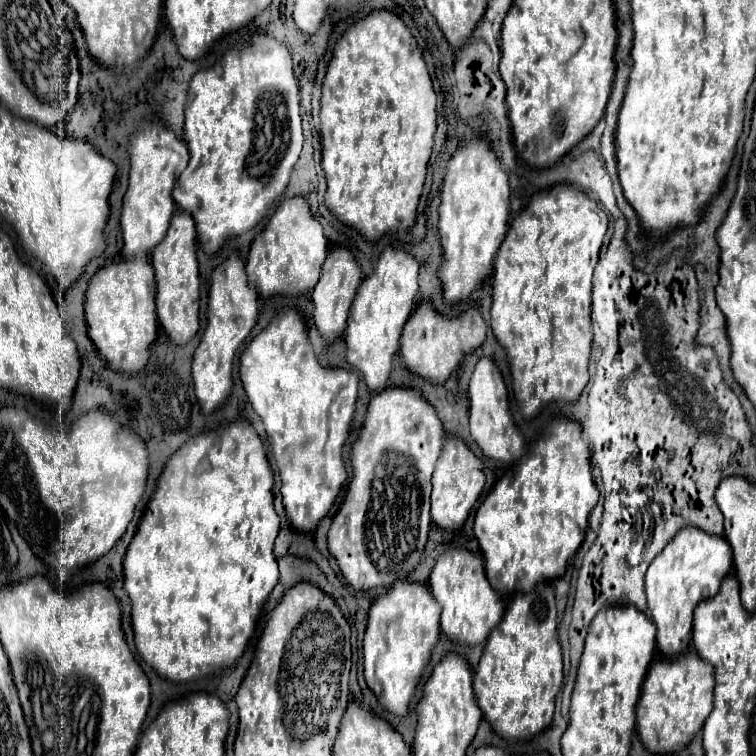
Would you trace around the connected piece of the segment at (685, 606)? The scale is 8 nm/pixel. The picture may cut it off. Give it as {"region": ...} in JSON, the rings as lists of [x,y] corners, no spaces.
{"region":[[[695,526],[681,528],[651,562],[645,574],[645,592],[649,616],[657,626],[657,650],[663,656],[681,656],[689,648],[695,606],[719,592],[731,566],[733,554],[729,542],[723,536],[711,536]]]}

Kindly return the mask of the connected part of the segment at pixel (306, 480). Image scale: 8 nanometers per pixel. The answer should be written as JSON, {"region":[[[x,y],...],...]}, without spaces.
{"region":[[[299,310],[277,314],[241,356],[241,380],[261,416],[281,474],[285,514],[297,532],[313,532],[347,482],[343,446],[357,402],[357,376],[325,368],[313,354]]]}

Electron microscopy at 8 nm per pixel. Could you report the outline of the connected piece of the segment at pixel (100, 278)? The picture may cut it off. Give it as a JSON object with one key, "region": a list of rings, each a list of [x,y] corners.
{"region":[[[147,258],[123,260],[103,266],[85,292],[85,320],[101,360],[115,372],[135,372],[145,366],[149,348],[157,338],[155,274]]]}

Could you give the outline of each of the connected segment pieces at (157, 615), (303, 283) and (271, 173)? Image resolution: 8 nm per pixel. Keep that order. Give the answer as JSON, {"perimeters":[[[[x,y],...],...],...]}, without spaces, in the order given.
{"perimeters":[[[[246,420],[205,431],[169,458],[123,560],[123,588],[133,608],[135,644],[143,660],[161,676],[193,680],[231,668],[243,656],[267,596],[279,578],[273,554],[279,516],[273,508],[271,488],[273,472],[263,442]]],[[[287,198],[283,200],[265,230],[253,240],[249,258],[247,258],[247,278],[263,298],[271,296],[291,296],[305,294],[315,288],[321,266],[325,262],[329,250],[329,240],[323,234],[319,220],[309,212],[309,206],[303,198]]],[[[259,32],[253,36],[251,46],[227,52],[213,66],[198,71],[191,80],[185,104],[185,144],[191,160],[173,188],[173,198],[183,212],[193,216],[201,248],[207,254],[217,254],[227,238],[249,232],[265,218],[269,206],[285,192],[299,158],[303,146],[299,84],[287,48],[269,34]]]]}

